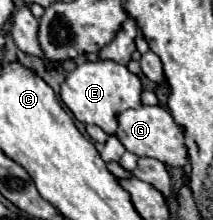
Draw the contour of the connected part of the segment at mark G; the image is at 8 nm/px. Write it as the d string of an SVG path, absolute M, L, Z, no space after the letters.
M139 106L133 110L125 110L117 118L119 128L115 136L119 142L137 156L151 156L161 160L165 166L183 166L187 162L187 148L183 142L183 132L175 124L173 116L161 106Z

